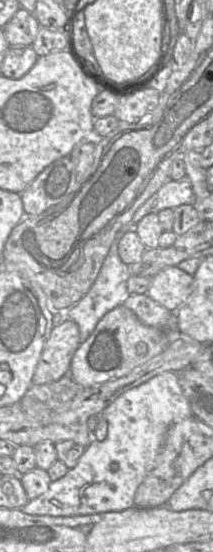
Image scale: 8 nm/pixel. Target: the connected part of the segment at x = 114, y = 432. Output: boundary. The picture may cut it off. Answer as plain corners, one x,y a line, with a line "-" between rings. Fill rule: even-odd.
172,371
162,372
154,376
153,378
147,380
146,382
125,391
102,411
102,416
106,419
108,423
107,437
102,441
98,441
92,438
89,445
85,448
84,453
79,458
76,466
69,469
68,472
58,480
51,481
49,488
45,493
38,496
37,498
29,500
28,503
26,503
23,507
21,507
20,509
24,513
29,515
77,516
77,515
88,515
88,514
96,514
96,513
103,513
110,511
123,511
125,509
134,507
134,496
136,490
138,486
142,483
144,478
147,476
147,474
150,472
150,470
153,468
155,458
162,446
162,443
164,441
165,435
169,427
172,424
179,422
185,418
194,417
192,415
190,404
186,399
182,391
182,388
179,384
178,372
172,372
-
112,463
116,463
118,465
118,469
115,472
111,471
110,469
110,465

